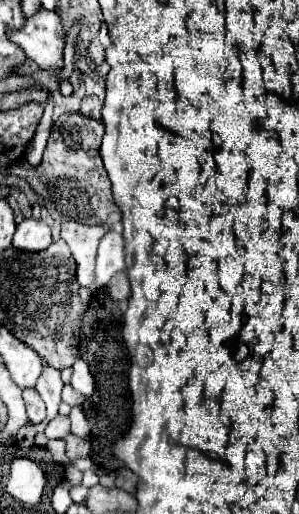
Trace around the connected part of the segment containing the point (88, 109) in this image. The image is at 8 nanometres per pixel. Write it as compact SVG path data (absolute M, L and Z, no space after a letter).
M85 97L83 103L81 103L81 113L99 121L101 119L101 107L103 107L101 99L97 99L97 97Z

